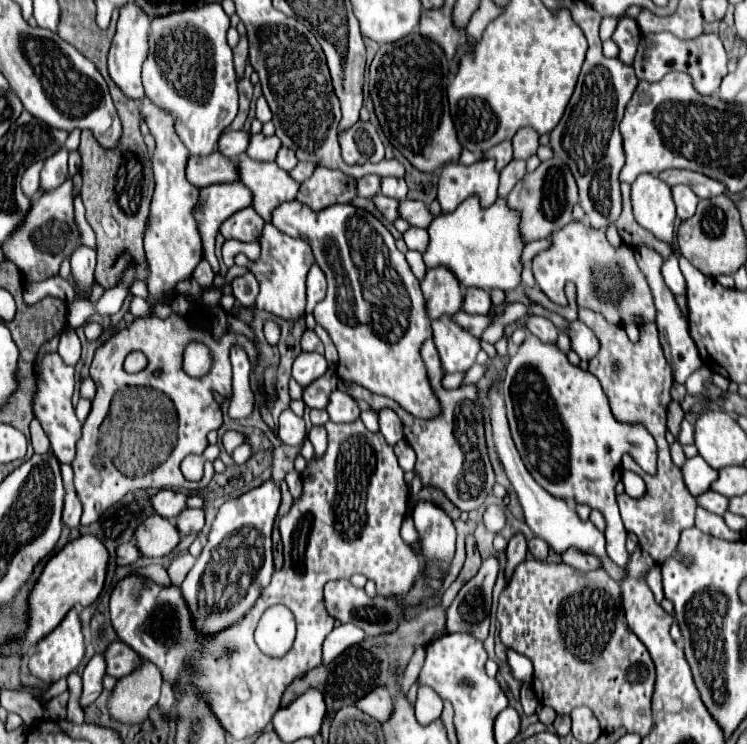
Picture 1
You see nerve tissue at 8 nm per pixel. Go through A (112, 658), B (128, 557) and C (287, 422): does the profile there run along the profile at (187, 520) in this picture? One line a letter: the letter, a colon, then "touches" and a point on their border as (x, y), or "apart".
A: apart
B: apart
C: apart

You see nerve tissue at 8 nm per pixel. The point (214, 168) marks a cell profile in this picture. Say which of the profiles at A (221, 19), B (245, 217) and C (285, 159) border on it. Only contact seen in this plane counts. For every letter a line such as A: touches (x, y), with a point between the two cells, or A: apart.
A: touches (204, 155)
B: apart
C: apart

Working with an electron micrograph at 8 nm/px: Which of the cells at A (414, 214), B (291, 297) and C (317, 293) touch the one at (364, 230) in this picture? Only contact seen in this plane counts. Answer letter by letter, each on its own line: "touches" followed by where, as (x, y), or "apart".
A: apart
B: touches (296, 237)
C: touches (326, 285)

